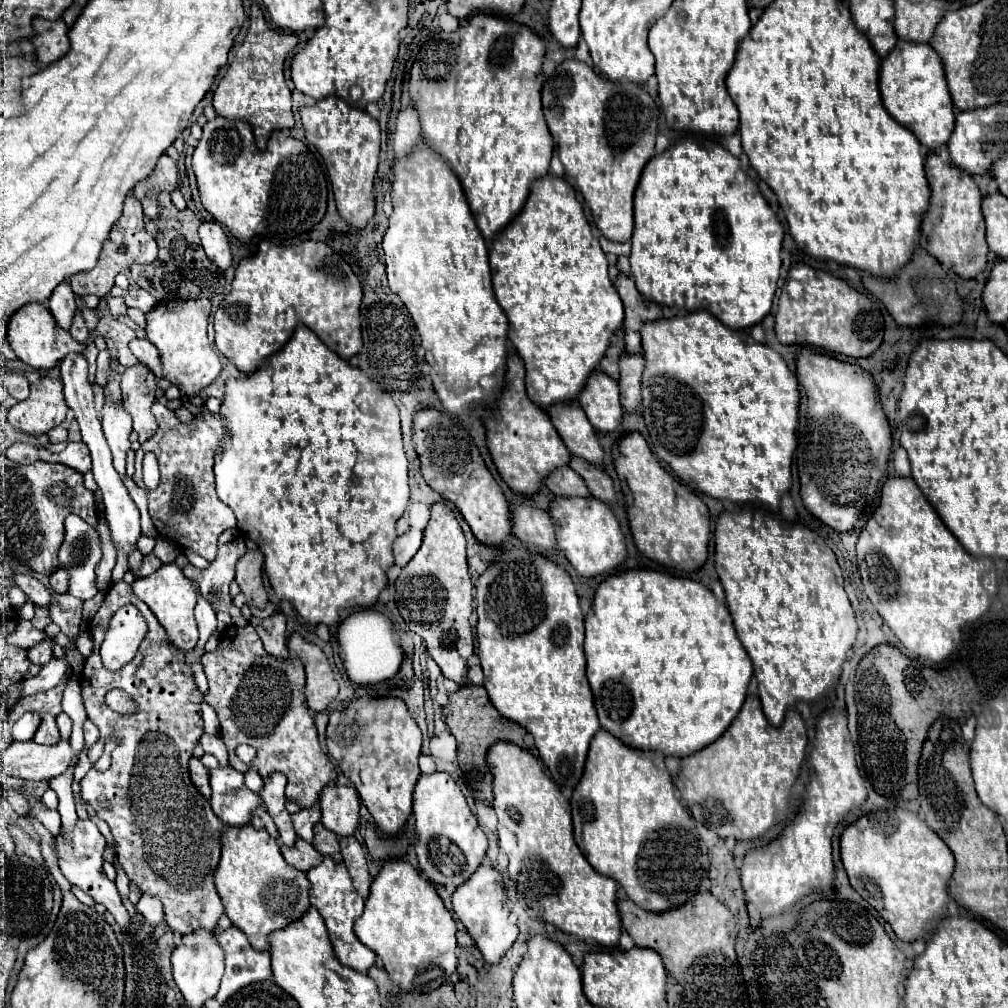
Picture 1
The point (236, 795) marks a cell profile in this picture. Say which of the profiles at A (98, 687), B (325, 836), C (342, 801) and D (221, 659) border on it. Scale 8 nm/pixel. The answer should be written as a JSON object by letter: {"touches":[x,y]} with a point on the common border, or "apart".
{"A":{"touches":[214,812]},"B":"apart","C":"apart","D":{"touches":[235,769]}}

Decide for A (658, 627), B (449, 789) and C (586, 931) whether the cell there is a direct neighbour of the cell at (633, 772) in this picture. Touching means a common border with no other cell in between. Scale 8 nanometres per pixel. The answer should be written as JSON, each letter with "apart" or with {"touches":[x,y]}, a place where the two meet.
{"A":{"touches":[630,745]},"B":"apart","C":{"touches":[582,852]}}

